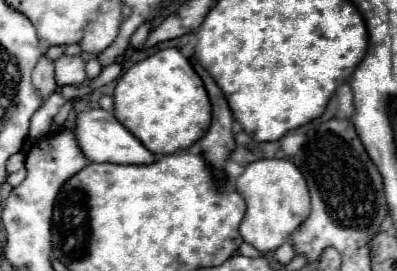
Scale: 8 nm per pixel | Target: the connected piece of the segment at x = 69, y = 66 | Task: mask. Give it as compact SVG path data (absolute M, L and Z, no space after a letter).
M62 56L54 62L54 80L58 86L66 84L82 84L86 80L84 60L82 60L82 76L80 76L80 56Z

